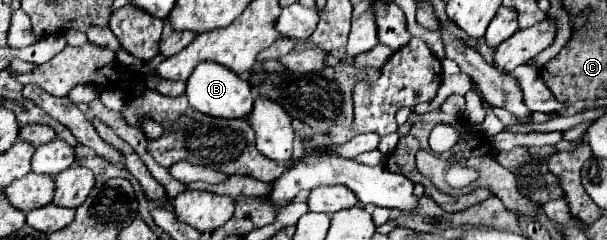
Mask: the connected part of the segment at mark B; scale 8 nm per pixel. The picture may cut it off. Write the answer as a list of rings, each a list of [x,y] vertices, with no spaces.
[[[200,63],[194,69],[194,73],[186,81],[186,95],[196,111],[220,119],[246,119],[254,105],[254,95],[248,81],[240,79],[236,73],[216,63]]]

